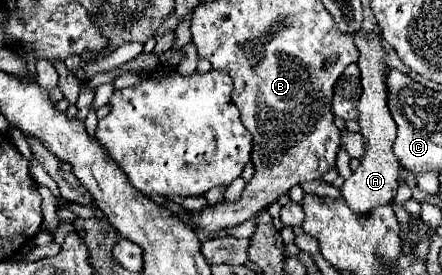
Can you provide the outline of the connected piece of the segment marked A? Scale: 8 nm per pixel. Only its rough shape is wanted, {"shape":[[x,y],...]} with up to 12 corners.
{"shape":[[355,34],[365,154],[341,186],[355,214],[397,194],[385,50]]}

